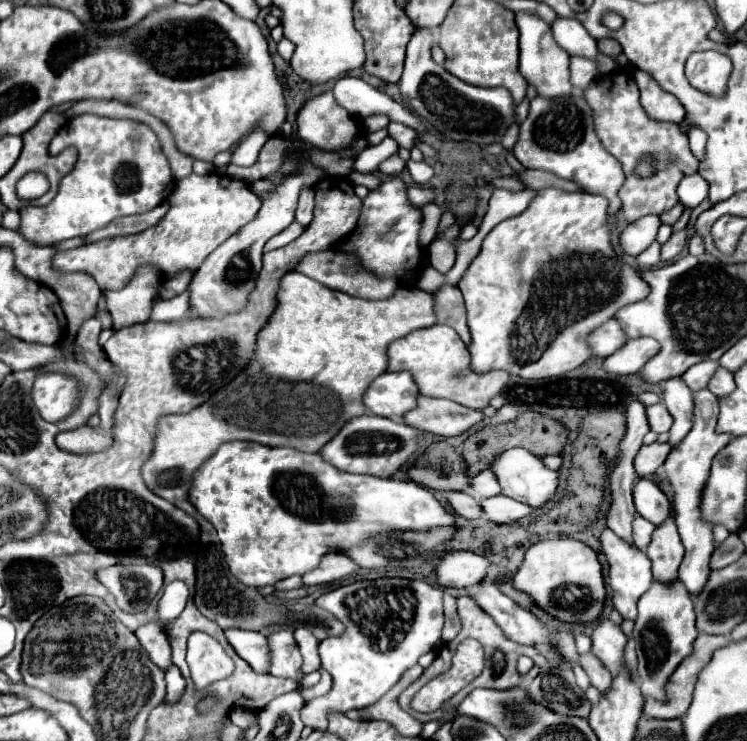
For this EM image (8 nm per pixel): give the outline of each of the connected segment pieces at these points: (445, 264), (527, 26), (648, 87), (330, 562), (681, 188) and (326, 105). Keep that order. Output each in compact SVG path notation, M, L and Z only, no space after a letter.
M434 240L430 244L430 264L434 268L440 268L442 272L448 272L456 262L456 244L452 240Z
M514 12L514 20L520 30L520 72L524 74L526 82L536 86L538 94L548 94L548 98L552 98L552 94L570 94L570 56L556 44L550 26L532 12Z
M636 70L634 80L640 88L640 102L642 102L646 114L650 118L670 120L670 122L682 122L684 120L684 106L672 94L664 92L650 74Z
M326 554L316 570L302 576L302 582L304 584L328 584L328 582L336 582L336 580L350 576L358 568L360 566L344 554Z
M692 174L678 184L678 198L686 208L696 208L708 198L708 182L700 174Z
M328 90L308 100L296 114L298 138L326 151L337 151L354 142L360 134L356 120L342 108Z

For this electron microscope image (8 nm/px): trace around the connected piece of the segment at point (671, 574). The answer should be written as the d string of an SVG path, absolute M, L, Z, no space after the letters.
M674 514L654 530L646 556L652 562L652 574L660 584L672 584L678 580L678 566L684 556L684 546L676 534Z

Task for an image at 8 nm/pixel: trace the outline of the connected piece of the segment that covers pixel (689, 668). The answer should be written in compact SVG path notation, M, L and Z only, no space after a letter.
M698 634L694 642L694 652L676 668L676 672L668 680L668 702L652 702L652 698L646 700L644 716L662 720L682 718L692 702L692 692L700 670L710 662L714 650L728 644L730 644L728 636Z

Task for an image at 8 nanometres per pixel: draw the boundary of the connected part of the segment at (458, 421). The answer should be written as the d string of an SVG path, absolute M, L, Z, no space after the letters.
M420 396L418 408L410 410L402 420L408 422L408 426L416 426L416 430L436 436L460 436L484 422L484 418L482 410L472 410L452 400Z

